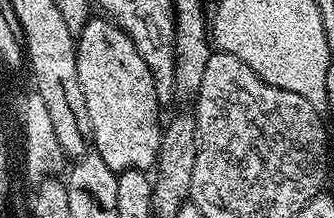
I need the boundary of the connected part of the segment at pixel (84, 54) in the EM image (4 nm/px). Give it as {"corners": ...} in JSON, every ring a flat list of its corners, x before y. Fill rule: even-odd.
{"corners":[[100,16,86,21,76,41,78,82,86,94,86,110,90,110,92,144,114,173,131,168,148,170,155,165,162,131,162,105,156,97,154,78,132,39,113,20]]}

